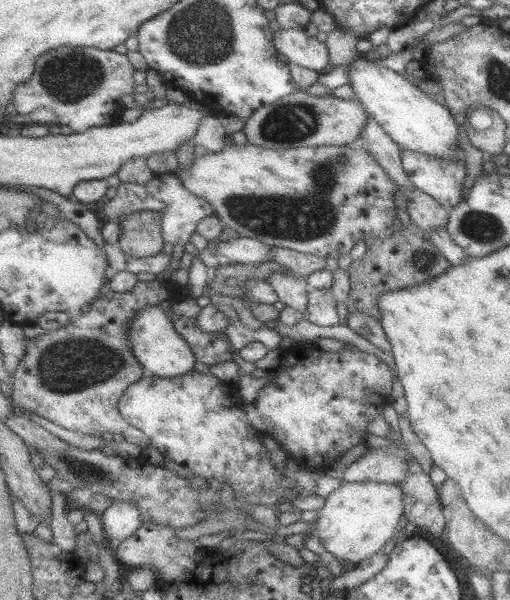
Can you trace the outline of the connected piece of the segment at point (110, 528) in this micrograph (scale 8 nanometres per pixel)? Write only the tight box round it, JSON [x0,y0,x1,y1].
[99,500,145,544]

